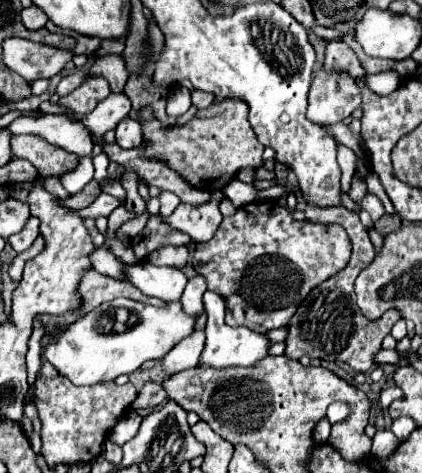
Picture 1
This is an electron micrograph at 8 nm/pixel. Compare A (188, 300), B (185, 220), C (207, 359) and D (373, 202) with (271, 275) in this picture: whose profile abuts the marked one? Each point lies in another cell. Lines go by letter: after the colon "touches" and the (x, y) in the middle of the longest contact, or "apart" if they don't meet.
A: touches (204, 280)
B: touches (214, 233)
C: touches (224, 315)
D: apart

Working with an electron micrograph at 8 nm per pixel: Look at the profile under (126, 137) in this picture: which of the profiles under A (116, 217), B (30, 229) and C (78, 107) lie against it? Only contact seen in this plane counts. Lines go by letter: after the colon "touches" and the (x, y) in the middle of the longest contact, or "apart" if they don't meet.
A: apart
B: apart
C: apart

